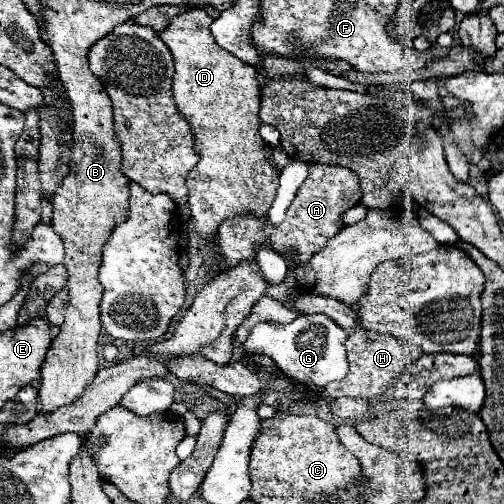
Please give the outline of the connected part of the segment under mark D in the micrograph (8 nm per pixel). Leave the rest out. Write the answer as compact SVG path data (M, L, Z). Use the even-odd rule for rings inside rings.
M192 8L190 12L174 16L170 26L158 36L164 40L164 44L170 48L174 56L174 68L176 68L174 86L172 86L174 100L180 114L186 116L192 126L192 132L196 138L196 152L200 154L200 162L196 164L196 168L190 170L186 178L190 214L204 242L214 244L218 226L224 220L240 216L240 214L252 214L258 218L268 216L268 210L278 190L280 168L272 166L272 146L268 146L258 134L260 84L256 78L256 68L250 64L244 64L230 52L222 50L210 34L210 24L212 24L212 18L202 8Z

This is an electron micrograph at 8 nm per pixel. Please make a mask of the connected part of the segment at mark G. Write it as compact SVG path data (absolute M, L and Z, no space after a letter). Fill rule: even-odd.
M300 314L290 324L268 324L260 322L252 328L252 336L248 336L244 350L247 353L268 354L276 366L280 366L282 374L300 382L308 388L322 390L332 380L342 380L348 372L347 351L344 340L348 334L340 328L332 318L324 314Z

